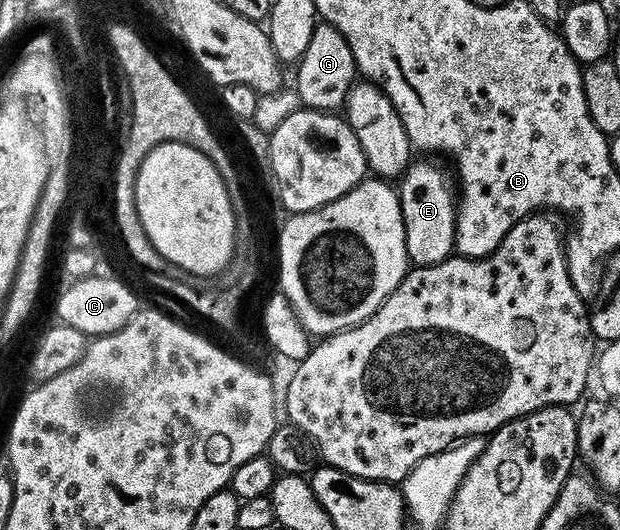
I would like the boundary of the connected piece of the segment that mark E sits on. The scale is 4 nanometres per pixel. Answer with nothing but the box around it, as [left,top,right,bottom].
[397,159,457,266]

